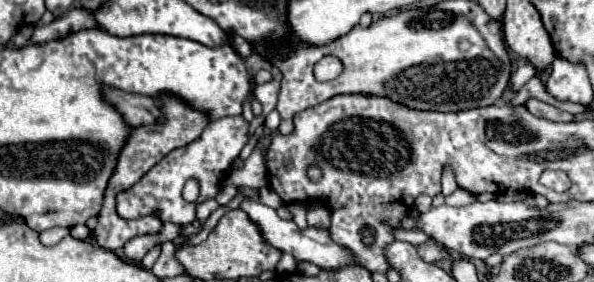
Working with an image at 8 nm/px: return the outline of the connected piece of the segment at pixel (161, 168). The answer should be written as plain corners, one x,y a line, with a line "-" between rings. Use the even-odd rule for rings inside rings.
242,115
210,121
208,127
202,131
200,139
192,141
190,145
186,145
182,149
170,151
132,189
116,195
118,215
124,219
136,219
136,217
148,215
152,211
158,211
162,221
172,221
172,223
180,223
180,225
194,223
196,205
206,199
216,197
224,177
228,175
226,171
230,171
232,161
240,155
246,141
248,141
248,123
244,121
-
188,179
198,179
198,183
200,183
200,195
194,203
188,203
182,199
182,187

